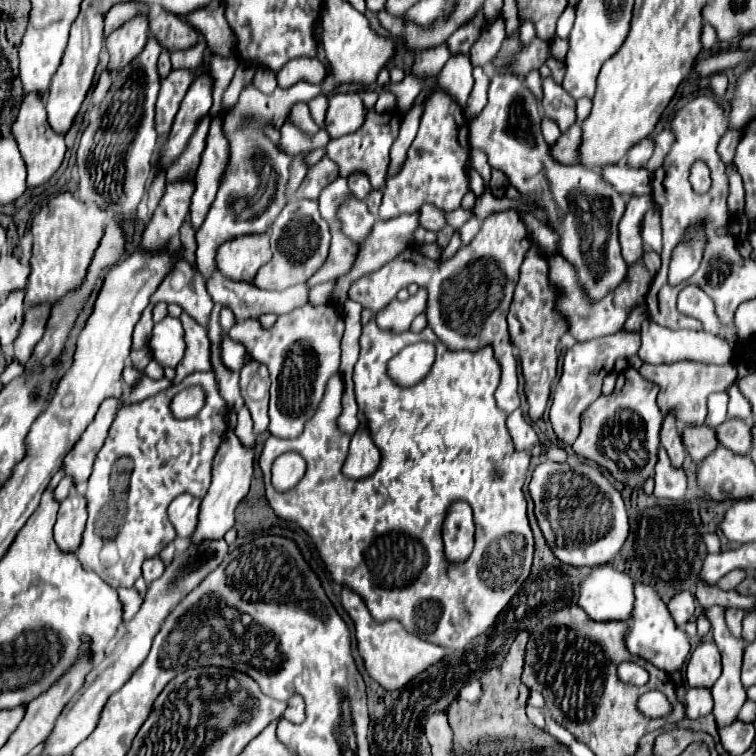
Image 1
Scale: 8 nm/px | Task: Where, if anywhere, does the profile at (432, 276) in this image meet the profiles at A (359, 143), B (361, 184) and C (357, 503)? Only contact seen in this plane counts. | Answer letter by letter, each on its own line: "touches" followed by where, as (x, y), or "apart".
A: apart
B: apart
C: touches (475, 350)

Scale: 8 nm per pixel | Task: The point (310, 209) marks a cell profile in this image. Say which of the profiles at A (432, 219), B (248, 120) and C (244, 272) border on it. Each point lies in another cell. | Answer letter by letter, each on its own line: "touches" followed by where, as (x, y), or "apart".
A: apart
B: touches (277, 216)
C: touches (267, 261)

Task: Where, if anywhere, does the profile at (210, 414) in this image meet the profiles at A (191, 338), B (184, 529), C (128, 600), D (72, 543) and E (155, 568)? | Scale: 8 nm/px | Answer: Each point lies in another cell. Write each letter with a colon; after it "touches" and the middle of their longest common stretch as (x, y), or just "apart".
A: touches (192, 373)
B: touches (170, 504)
C: touches (124, 587)
D: touches (85, 523)
E: touches (144, 561)

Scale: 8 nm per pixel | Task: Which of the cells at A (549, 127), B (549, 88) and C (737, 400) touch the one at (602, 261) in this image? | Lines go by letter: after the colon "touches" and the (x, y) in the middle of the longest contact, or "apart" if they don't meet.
A: touches (542, 133)
B: touches (540, 108)
C: apart

